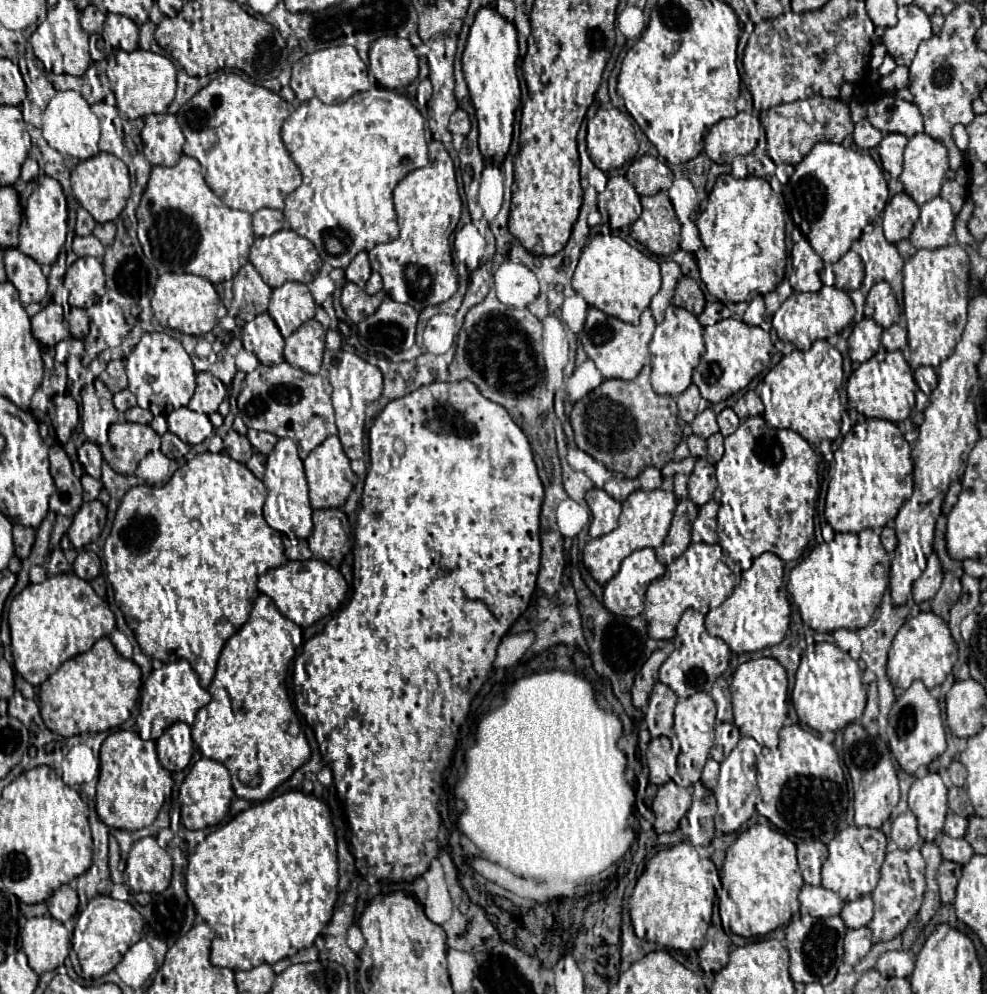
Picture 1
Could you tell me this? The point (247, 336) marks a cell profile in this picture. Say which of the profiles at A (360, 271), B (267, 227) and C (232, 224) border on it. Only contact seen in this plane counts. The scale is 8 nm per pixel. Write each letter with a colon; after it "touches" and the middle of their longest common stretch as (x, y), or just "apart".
A: apart
B: apart
C: apart

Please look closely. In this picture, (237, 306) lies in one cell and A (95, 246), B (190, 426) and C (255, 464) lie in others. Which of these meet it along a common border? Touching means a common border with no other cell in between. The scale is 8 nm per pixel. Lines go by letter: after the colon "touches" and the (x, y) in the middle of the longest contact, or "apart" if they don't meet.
A: apart
B: apart
C: apart

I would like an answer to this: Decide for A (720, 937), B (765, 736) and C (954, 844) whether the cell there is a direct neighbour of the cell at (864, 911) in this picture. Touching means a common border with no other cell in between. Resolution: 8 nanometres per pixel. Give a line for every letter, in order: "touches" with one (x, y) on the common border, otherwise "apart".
A: apart
B: apart
C: apart

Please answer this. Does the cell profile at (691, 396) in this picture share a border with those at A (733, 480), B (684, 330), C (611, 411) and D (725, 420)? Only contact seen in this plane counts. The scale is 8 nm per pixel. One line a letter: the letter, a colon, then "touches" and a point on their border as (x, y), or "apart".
A: apart
B: touches (683, 391)
C: touches (677, 410)
D: apart

